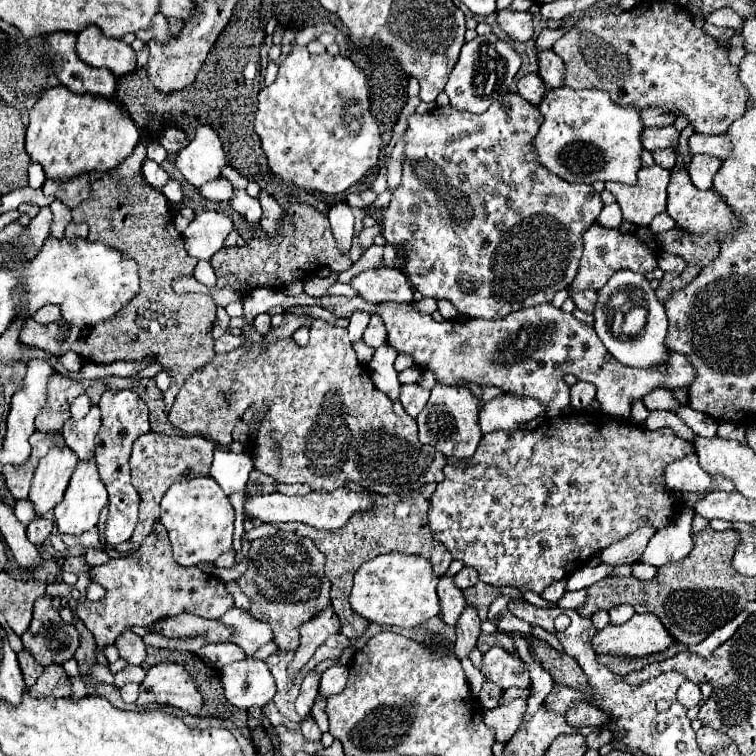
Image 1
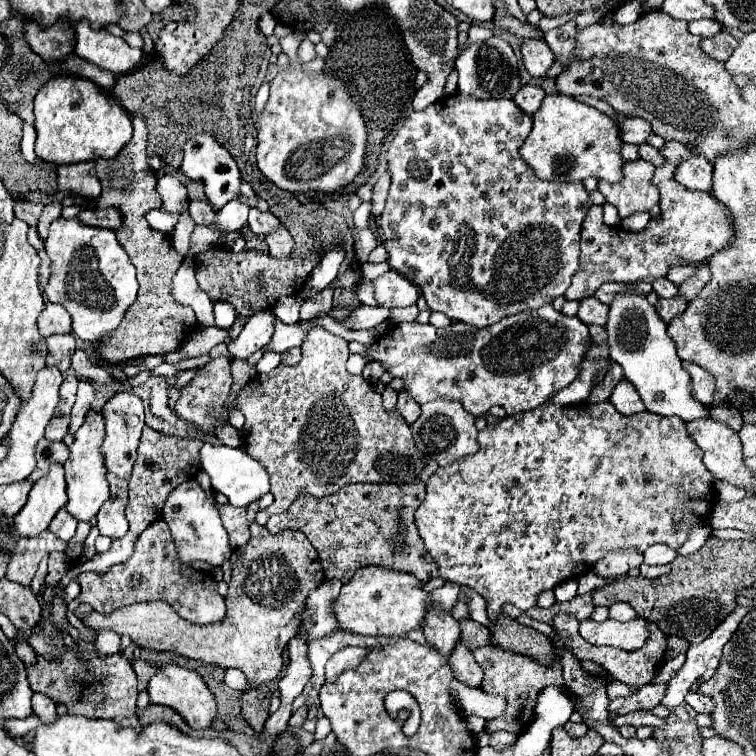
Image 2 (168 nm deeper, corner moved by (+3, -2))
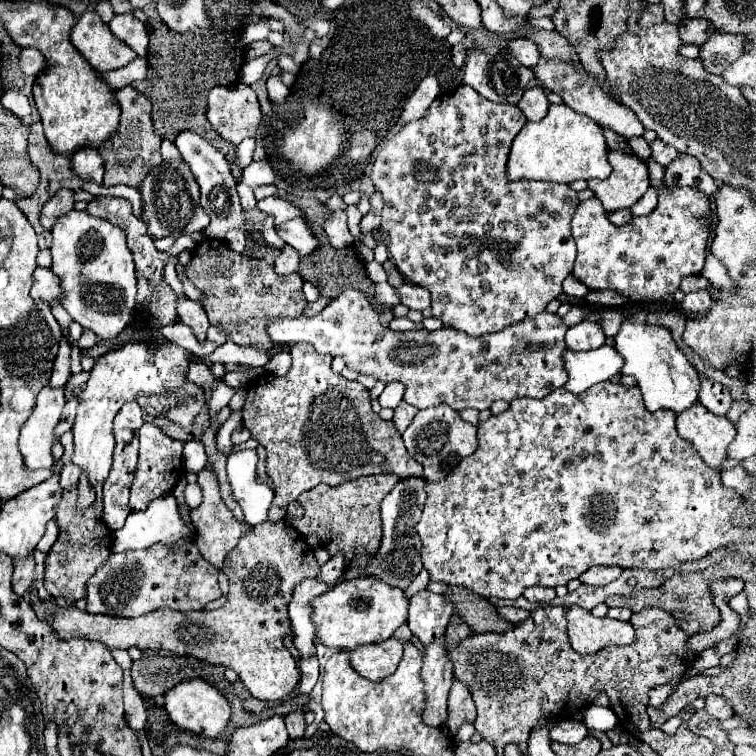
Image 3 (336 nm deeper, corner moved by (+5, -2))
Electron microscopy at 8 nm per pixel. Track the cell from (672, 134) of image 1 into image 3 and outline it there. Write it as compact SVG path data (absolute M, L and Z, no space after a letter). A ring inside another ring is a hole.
M542 58L538 60L536 66L532 66L532 70L534 70L536 80L538 80L542 86L550 88L552 92L560 94L560 96L564 98L564 104L568 104L572 110L590 116L594 122L598 122L598 124L602 124L602 126L608 126L610 130L614 130L618 136L622 136L622 138L626 138L626 140L644 134L644 126L642 126L640 120L634 116L634 112L632 112L630 108L622 106L620 102L612 100L610 96L606 96L606 94L602 92L600 84L598 84L592 76L588 76L588 72L580 74L580 72L574 72L574 66L572 66L572 64L562 64L562 62L556 62L556 60L552 62L552 60L542 60Z

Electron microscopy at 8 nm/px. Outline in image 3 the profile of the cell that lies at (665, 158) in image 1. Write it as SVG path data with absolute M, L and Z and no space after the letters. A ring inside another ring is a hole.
M642 136L630 138L630 140L628 140L628 144L630 144L630 148L634 150L634 154L636 154L636 156L640 156L640 158L648 158L648 156L650 156L650 144L648 144Z

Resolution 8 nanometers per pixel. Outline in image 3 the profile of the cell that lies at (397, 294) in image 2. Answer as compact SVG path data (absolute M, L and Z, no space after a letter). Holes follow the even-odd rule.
M404 282L398 288L398 292L400 292L400 298L402 298L402 304L408 306L410 310L426 310L426 308L430 308L432 298L430 298L430 292L426 288Z

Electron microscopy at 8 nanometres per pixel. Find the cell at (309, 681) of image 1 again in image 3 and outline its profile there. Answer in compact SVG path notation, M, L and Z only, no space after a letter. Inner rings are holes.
M302 710L288 714L284 720L286 720L286 728L288 728L290 738L302 738L304 736L306 722L304 722L304 712Z

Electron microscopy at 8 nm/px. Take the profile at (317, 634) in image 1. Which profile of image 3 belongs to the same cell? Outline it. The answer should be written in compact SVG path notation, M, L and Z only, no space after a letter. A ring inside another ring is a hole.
M338 552L336 556L332 556L332 558L322 566L322 572L320 572L318 580L334 586L334 584L340 580L342 574L344 574L344 554Z

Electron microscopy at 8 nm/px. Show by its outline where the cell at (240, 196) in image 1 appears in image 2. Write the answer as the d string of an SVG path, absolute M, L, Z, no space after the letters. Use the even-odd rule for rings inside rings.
M250 208L248 226L254 234L268 234L278 224L278 218L272 212L260 212L258 208Z

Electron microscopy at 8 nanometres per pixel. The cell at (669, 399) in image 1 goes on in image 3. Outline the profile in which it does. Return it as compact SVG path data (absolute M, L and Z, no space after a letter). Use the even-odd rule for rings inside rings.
M624 320L616 336L616 350L626 360L622 374L630 374L638 380L638 386L644 396L644 404L650 412L660 408L682 412L698 400L698 392L700 392L698 370L678 350L676 342L670 336L670 330L662 326L648 326L648 324L636 324L636 322Z

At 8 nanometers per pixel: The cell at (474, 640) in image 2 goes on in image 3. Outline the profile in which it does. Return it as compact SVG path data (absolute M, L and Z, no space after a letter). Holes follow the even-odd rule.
M452 614L450 624L448 624L448 630L446 630L446 638L444 638L446 640L446 646L448 648L456 648L456 644L460 640L464 640L466 636L470 636L470 634L472 634L470 626L468 624L462 624L462 620Z

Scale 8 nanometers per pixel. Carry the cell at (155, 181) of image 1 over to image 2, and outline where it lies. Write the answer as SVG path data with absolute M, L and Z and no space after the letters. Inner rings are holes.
M160 176L158 178L158 184L156 184L156 190L162 198L162 210L164 212L178 212L182 214L182 200L186 200L186 188L180 180L176 180L174 176Z

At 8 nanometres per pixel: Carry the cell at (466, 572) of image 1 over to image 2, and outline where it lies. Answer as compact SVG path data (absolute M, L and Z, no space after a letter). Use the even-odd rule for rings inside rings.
M446 582L442 588L432 592L432 606L440 606L444 610L450 610L452 604L456 602L456 596L460 592L460 584L454 582Z

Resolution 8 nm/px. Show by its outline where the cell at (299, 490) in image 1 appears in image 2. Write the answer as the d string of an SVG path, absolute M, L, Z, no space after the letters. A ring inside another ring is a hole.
M204 444L200 450L200 458L202 458L202 470L210 476L212 488L216 492L222 492L228 502L232 506L240 506L246 508L250 502L262 498L270 492L270 482L268 482L268 474L264 472L264 468L252 460L242 448L228 448L228 446L214 446L214 444Z

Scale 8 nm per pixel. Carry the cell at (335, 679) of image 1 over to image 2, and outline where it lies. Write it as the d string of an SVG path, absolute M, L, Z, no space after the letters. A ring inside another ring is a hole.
M344 648L336 652L328 662L326 662L326 682L334 682L340 678L342 672L354 670L360 660L366 656L368 648Z

